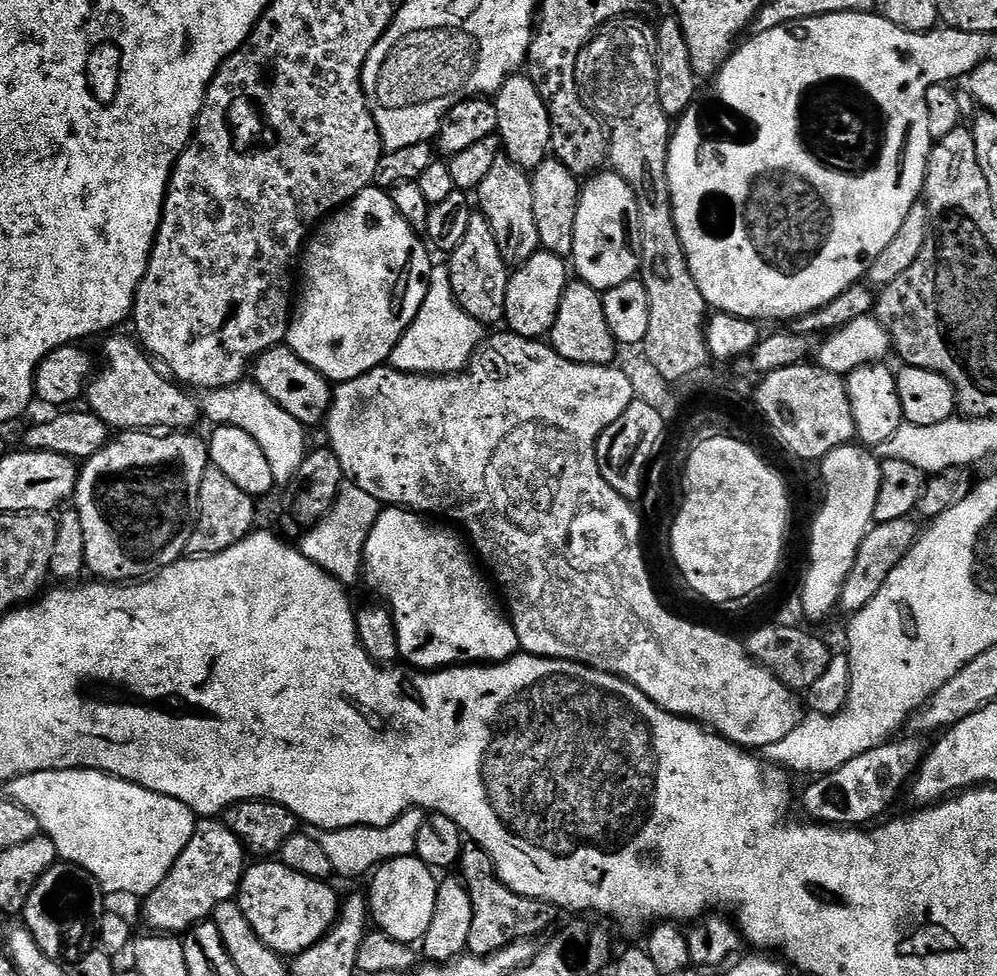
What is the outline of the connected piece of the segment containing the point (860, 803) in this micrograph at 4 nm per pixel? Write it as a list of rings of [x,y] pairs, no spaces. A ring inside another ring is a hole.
[[[916,734],[909,735],[909,737],[909,740],[893,738],[874,750],[866,750],[866,754],[858,754],[858,758],[850,758],[846,766],[838,766],[838,770],[827,772],[826,775],[813,779],[812,785],[801,796],[799,793],[798,808],[800,804],[801,810],[808,815],[805,817],[809,821],[833,826],[868,826],[879,821],[881,819],[879,816],[895,802],[896,795],[903,788],[905,791],[906,785],[915,777],[926,755],[926,744],[920,741],[923,739]]]

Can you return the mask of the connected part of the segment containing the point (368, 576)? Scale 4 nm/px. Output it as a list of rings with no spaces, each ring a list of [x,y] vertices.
[[[388,506],[374,522],[370,538],[366,538],[362,580],[365,585],[368,583],[369,590],[376,595],[373,597],[379,598],[392,611],[400,660],[417,670],[439,670],[453,666],[471,666],[477,662],[508,660],[521,651],[520,639],[509,613],[502,607],[469,541],[455,527],[443,528],[440,524],[443,523],[433,522],[421,513],[403,506]]]

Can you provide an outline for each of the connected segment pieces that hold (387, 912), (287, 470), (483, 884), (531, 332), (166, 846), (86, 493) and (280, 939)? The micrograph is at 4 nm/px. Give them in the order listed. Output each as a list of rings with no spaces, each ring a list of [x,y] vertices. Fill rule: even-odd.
[[[415,854],[387,860],[371,873],[372,885],[366,889],[371,919],[379,931],[403,944],[423,941],[434,918],[438,876],[427,868]]]
[[[241,382],[231,384],[228,388],[207,389],[199,397],[198,403],[203,419],[208,419],[209,425],[238,426],[238,430],[246,430],[246,434],[250,434],[250,438],[262,446],[277,485],[285,486],[291,482],[309,451],[310,444],[304,437],[305,425],[300,424],[298,418],[286,414],[286,410],[282,410],[282,406],[278,406],[270,394],[266,394],[254,382]]]
[[[471,842],[465,843],[458,865],[459,875],[470,890],[474,906],[474,922],[470,925],[468,952],[473,956],[489,956],[512,944],[516,940],[532,940],[539,932],[547,933],[556,920],[556,905],[545,900],[535,900],[529,896],[520,896],[511,892],[496,875],[492,867],[490,854]]]
[[[541,250],[534,254],[534,258],[530,258],[530,262],[509,275],[506,286],[506,314],[503,319],[507,331],[531,340],[540,340],[551,333],[558,318],[558,306],[562,306],[562,294],[570,282],[564,262],[565,257]]]
[[[94,768],[22,774],[17,780],[11,781],[11,788],[11,799],[26,806],[26,810],[38,818],[41,833],[52,839],[56,855],[61,861],[85,868],[103,891],[105,888],[108,892],[125,892],[137,898],[146,897],[162,886],[162,878],[170,874],[174,862],[178,862],[178,854],[186,850],[198,823],[196,813],[182,802],[161,792],[131,784],[129,780],[119,780],[108,772],[97,772]]]
[[[124,430],[119,434],[113,435],[106,446],[102,446],[102,450],[98,450],[98,454],[94,454],[89,460],[83,461],[82,467],[80,468],[80,477],[76,479],[76,495],[74,497],[74,510],[80,516],[82,522],[82,530],[86,534],[86,568],[89,573],[93,572],[93,577],[99,578],[104,582],[136,582],[141,578],[147,578],[162,568],[169,568],[172,564],[176,563],[177,560],[181,559],[188,552],[188,543],[192,537],[192,530],[196,527],[196,503],[198,502],[198,486],[202,486],[202,474],[206,474],[206,470],[210,467],[210,461],[208,459],[208,446],[203,439],[199,440],[198,437],[192,436],[191,431],[188,430],[176,430],[171,434],[157,434],[152,430]]]
[[[256,862],[247,869],[240,883],[238,893],[238,903],[242,914],[246,914],[246,922],[254,926],[254,934],[266,942],[274,951],[280,953],[285,958],[295,958],[301,952],[305,952],[314,942],[318,942],[325,934],[332,929],[336,923],[337,916],[340,915],[341,897],[336,897],[336,892],[331,887],[331,883],[306,878],[306,874],[298,874],[298,870],[290,870],[279,862]]]

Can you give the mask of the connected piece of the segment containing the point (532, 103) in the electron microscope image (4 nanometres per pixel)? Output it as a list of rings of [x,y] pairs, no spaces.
[[[517,74],[505,80],[494,97],[494,103],[498,110],[496,130],[503,155],[512,159],[519,168],[535,170],[542,161],[549,159],[552,151],[550,114],[546,110],[546,102],[542,102],[542,94],[538,94],[534,82],[528,75]]]

